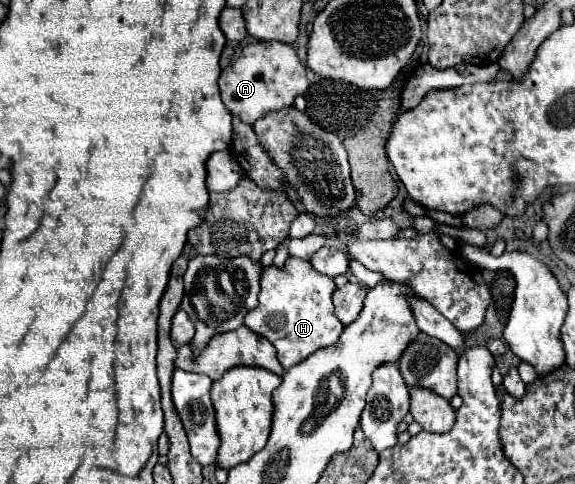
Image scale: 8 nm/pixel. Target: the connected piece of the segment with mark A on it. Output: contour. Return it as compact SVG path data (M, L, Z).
M256 41L246 45L242 55L230 67L222 69L218 85L226 109L248 125L254 125L254 121L270 111L294 105L294 99L308 91L306 67L300 63L292 45L278 41Z

